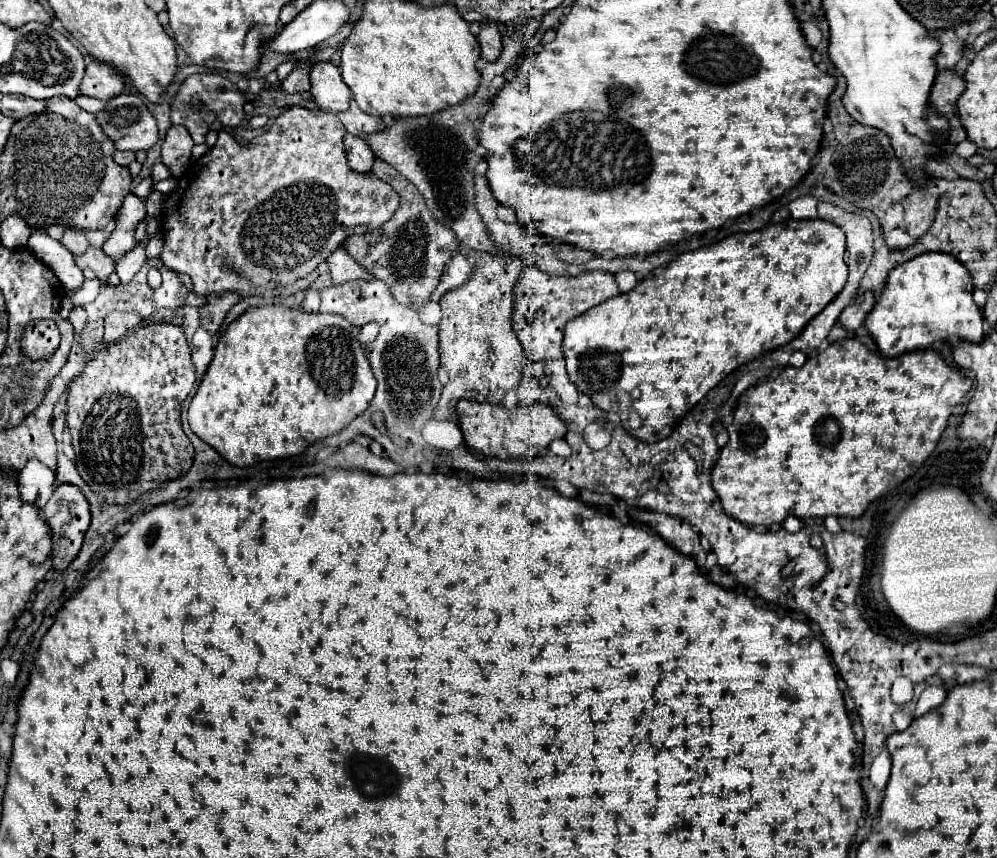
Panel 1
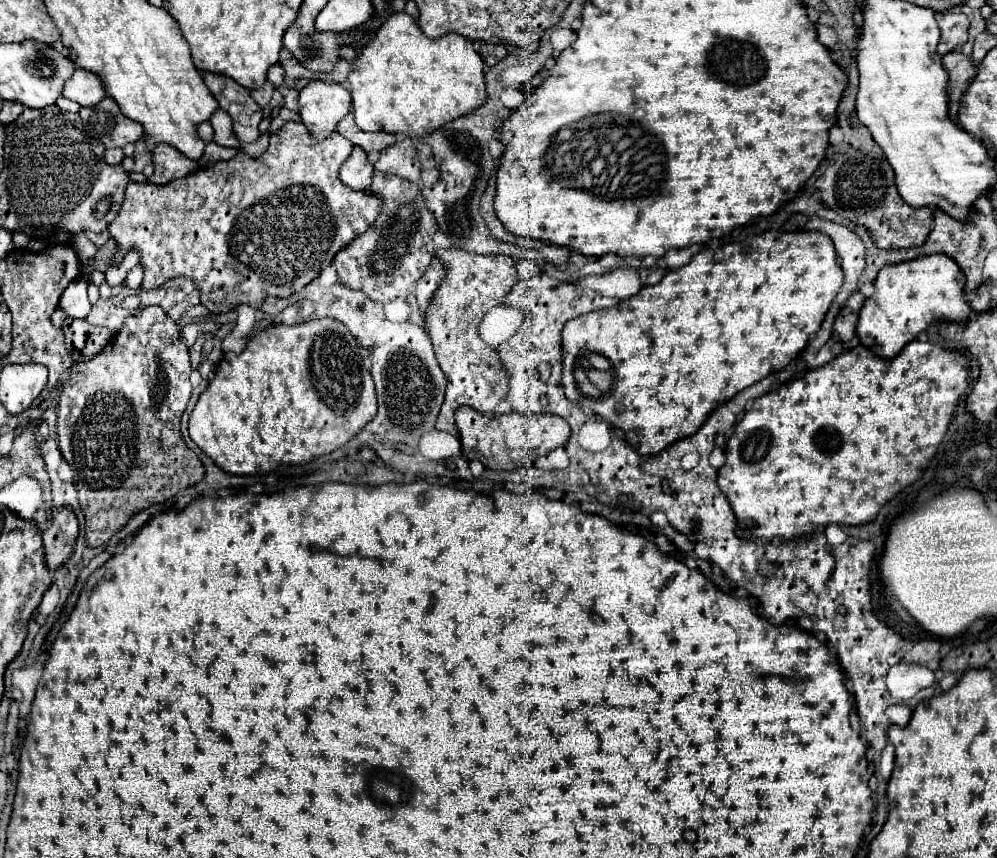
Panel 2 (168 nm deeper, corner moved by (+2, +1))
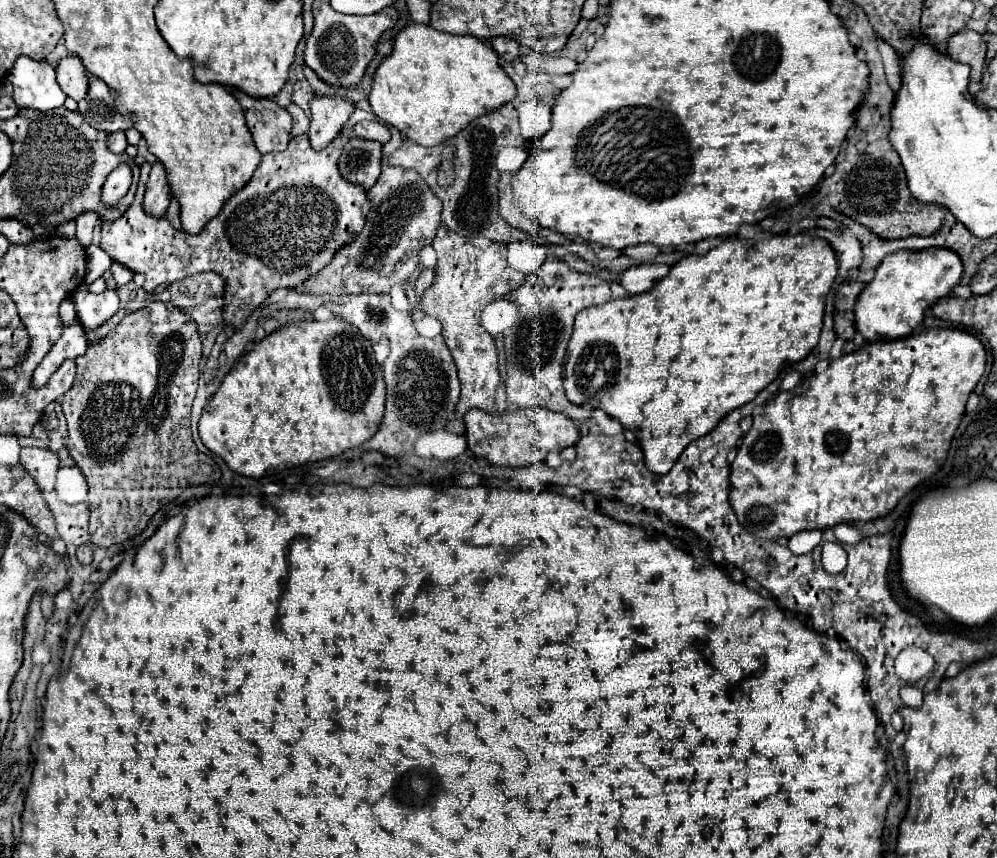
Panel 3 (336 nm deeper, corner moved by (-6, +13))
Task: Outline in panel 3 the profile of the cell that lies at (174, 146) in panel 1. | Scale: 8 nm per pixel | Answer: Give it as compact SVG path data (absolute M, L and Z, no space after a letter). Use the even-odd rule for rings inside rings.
M155 162L147 182L143 204L147 212L151 212L153 216L163 216L169 206L169 200L171 200L171 188L167 184L167 172L161 162Z

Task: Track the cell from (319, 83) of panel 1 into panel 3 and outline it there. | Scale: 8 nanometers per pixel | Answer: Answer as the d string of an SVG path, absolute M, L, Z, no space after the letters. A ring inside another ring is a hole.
M313 96L309 140L315 150L325 148L343 128L347 118L355 112L355 104L349 98L339 96Z

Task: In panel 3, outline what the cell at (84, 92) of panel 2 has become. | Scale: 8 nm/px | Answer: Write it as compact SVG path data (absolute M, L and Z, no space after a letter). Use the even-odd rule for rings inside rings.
M67 56L57 64L57 82L61 90L77 102L87 96L89 72L79 56Z

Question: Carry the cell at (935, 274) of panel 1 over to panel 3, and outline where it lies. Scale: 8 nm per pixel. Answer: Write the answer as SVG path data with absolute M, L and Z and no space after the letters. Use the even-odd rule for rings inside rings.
M947 248L897 250L885 256L875 278L863 288L855 304L857 332L869 340L899 340L909 336L921 322L931 304L949 296L963 276L963 262L957 252Z

